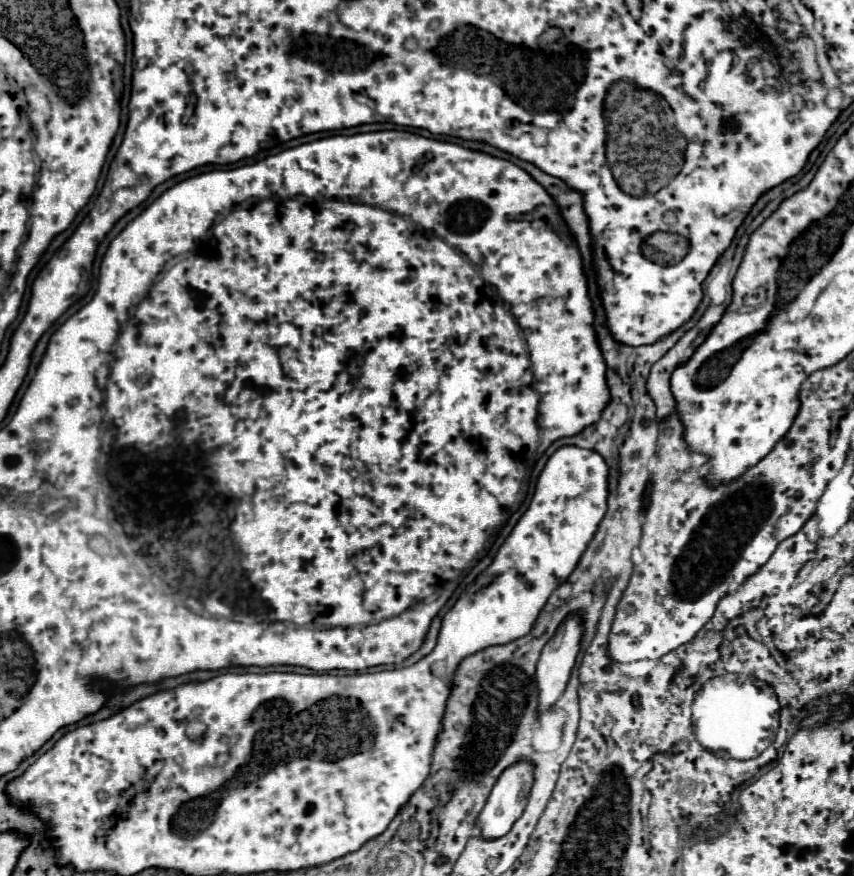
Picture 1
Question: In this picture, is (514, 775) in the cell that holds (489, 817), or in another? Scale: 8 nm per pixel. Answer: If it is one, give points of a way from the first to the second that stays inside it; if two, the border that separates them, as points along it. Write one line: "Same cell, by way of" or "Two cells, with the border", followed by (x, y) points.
Same cell, by way of (489, 812)

